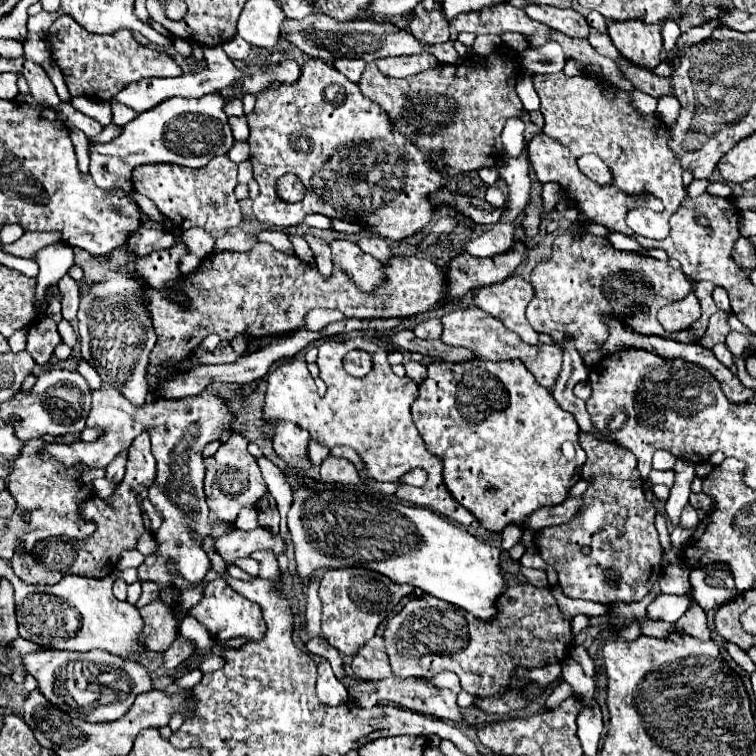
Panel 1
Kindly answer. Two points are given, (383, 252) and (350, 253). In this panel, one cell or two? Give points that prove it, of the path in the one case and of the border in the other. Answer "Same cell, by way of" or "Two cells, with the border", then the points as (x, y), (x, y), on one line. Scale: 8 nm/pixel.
Two cells, with the border (355, 242), (360, 247), (360, 250), (362, 250), (362, 252), (375, 256), (378, 260), (380, 260), (381, 263), (383, 263)

